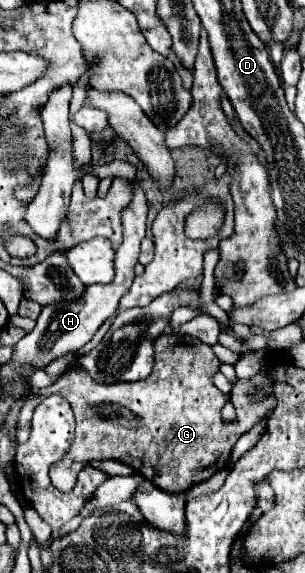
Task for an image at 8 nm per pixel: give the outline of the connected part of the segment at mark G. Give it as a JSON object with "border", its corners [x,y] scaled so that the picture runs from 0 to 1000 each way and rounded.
{"border":[[[521,585],[502,599],[508,613],[508,637],[502,647],[482,661],[462,665],[430,665],[430,668],[364,668],[364,672],[331,672],[285,654],[285,647],[259,637],[226,640],[174,672],[134,679],[115,693],[95,693],[82,707],[69,710],[62,738],[56,738],[56,766],[75,770],[75,759],[89,766],[102,752],[102,724],[115,710],[134,703],[141,693],[167,686],[207,689],[246,721],[246,738],[252,738],[252,756],[239,766],[233,784],[213,791],[213,798],[187,808],[167,812],[167,839],[180,843],[187,853],[200,857],[233,857],[246,846],[246,836],[259,822],[285,812],[285,805],[331,805],[331,801],[377,801],[403,805],[410,812],[436,815],[449,825],[462,825],[475,836],[508,843],[534,857],[587,860],[620,853],[639,843],[659,843],[685,836],[698,825],[725,822],[751,808],[751,794],[777,766],[797,759],[797,749],[816,749],[797,735],[738,735],[725,728],[725,714],[751,689],[725,686],[698,672],[698,654],[718,647],[718,627],[705,623],[692,606],[666,606],[666,599],[639,592],[574,592],[548,585]]]}

